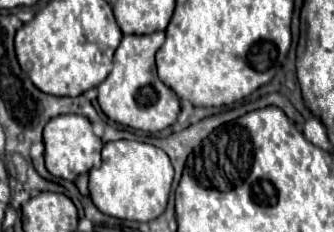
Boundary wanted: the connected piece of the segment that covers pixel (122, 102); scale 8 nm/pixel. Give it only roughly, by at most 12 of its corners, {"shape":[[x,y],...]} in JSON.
{"shape":[[165,32],[123,36],[97,88],[109,120],[145,132],[181,102],[157,78]]}

